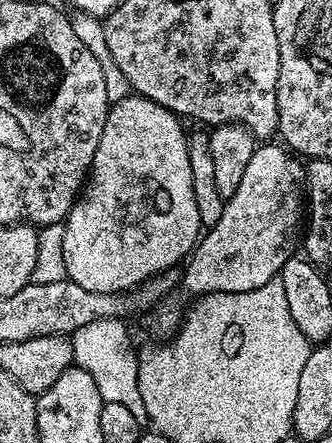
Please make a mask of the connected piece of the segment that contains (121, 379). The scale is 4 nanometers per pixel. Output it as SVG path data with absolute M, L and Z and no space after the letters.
M102 318L78 328L78 332L70 336L73 363L89 372L105 403L125 405L140 425L144 426L149 421L138 387L139 353L137 347L134 348L125 325L127 323L123 319Z

